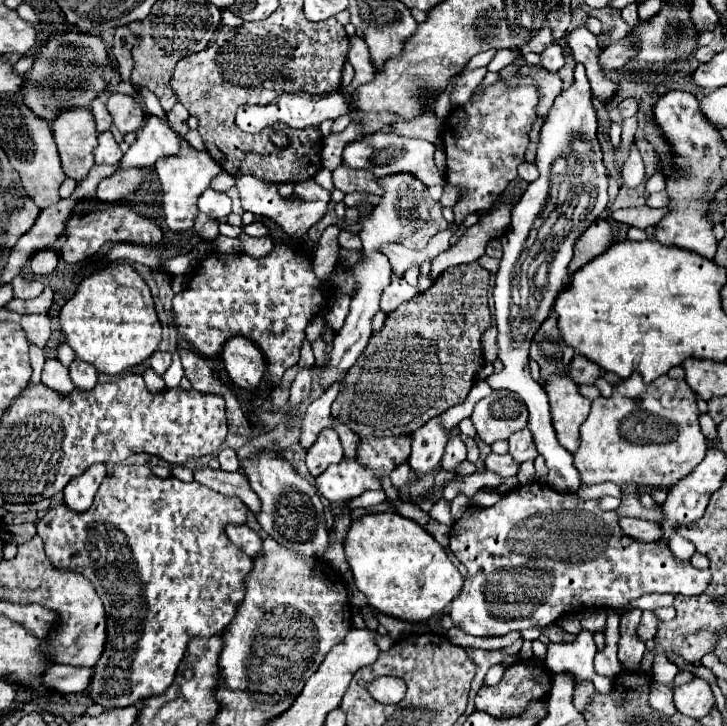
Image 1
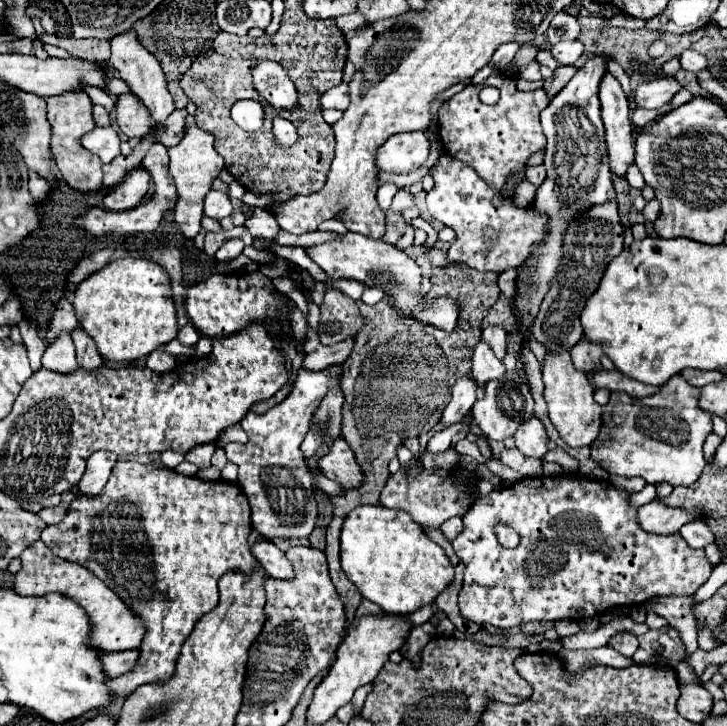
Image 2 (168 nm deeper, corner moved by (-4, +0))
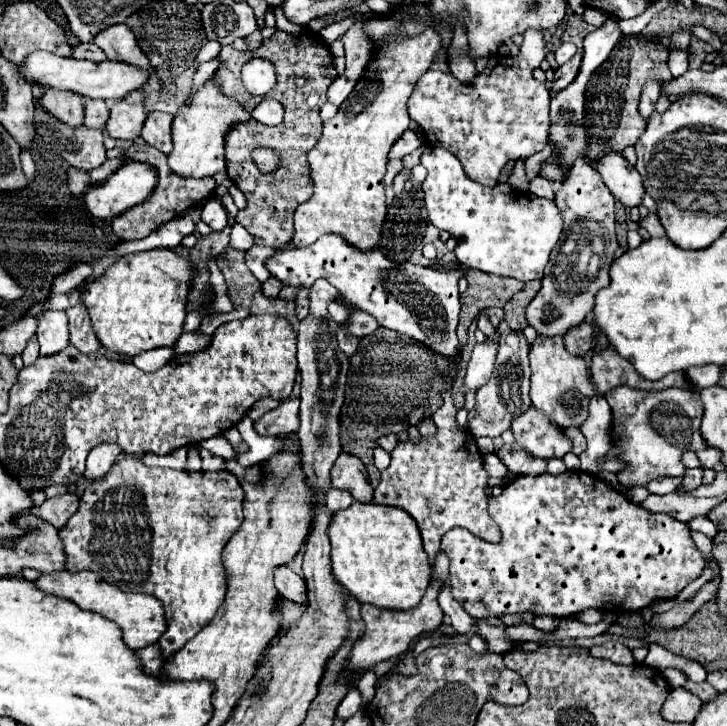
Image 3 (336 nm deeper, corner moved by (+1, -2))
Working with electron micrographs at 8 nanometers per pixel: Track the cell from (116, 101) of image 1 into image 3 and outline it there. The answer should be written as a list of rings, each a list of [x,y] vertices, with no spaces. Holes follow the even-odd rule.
[[[119,100],[111,108],[111,116],[107,120],[107,132],[113,138],[123,138],[123,140],[135,140],[141,134],[143,122],[147,114],[143,106],[139,104],[127,104],[125,100]]]

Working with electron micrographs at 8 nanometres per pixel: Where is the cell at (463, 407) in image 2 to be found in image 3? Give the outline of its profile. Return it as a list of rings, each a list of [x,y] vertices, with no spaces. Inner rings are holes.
[[[499,334],[491,336],[489,340],[493,340],[493,346],[483,346],[483,344],[475,344],[471,360],[467,364],[467,372],[465,372],[465,380],[463,380],[463,394],[471,392],[471,390],[479,390],[481,386],[487,384],[491,372],[493,372],[493,364],[495,364],[495,356],[497,356],[497,340]]]

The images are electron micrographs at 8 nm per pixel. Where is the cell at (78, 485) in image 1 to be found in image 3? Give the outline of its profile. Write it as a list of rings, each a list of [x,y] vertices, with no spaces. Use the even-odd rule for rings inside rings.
[[[101,444],[101,446],[93,448],[87,456],[85,478],[89,478],[89,480],[103,478],[119,456],[121,456],[121,448],[117,444]]]

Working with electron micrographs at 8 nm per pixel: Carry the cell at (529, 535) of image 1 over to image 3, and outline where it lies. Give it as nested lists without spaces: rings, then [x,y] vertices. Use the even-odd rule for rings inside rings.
[[[569,470],[559,476],[519,476],[503,488],[501,496],[489,498],[489,516],[503,532],[499,544],[485,542],[465,528],[451,528],[441,540],[441,550],[451,560],[453,596],[469,616],[479,620],[523,612],[571,618],[587,608],[613,614],[637,612],[653,602],[675,598],[703,572],[703,556],[687,524],[665,514],[647,512],[587,472]]]

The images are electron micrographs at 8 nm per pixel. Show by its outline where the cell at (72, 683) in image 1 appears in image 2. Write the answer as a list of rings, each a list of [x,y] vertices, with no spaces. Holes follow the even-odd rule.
[[[134,648],[134,650],[122,650],[122,652],[112,652],[112,654],[102,656],[102,666],[104,666],[106,676],[114,678],[114,676],[130,672],[134,668],[138,656],[140,656],[138,648]]]

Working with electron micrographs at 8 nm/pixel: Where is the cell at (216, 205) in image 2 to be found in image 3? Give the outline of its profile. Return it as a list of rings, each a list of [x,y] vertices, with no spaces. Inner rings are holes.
[[[209,198],[203,206],[203,222],[211,226],[211,230],[223,230],[227,226],[227,210],[219,198]]]

